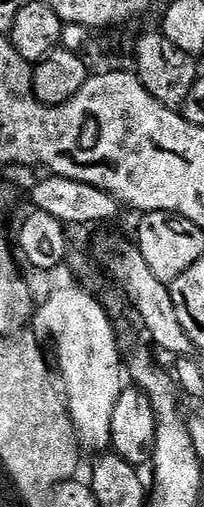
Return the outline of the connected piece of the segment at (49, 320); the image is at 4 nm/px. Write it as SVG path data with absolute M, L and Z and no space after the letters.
M60 289L41 303L36 313L36 329L40 333L49 333L56 344L62 396L81 450L107 450L112 444L110 419L114 419L114 403L118 403L120 392L126 388L126 377L122 372L122 361L120 365L116 329L103 303L84 289Z

